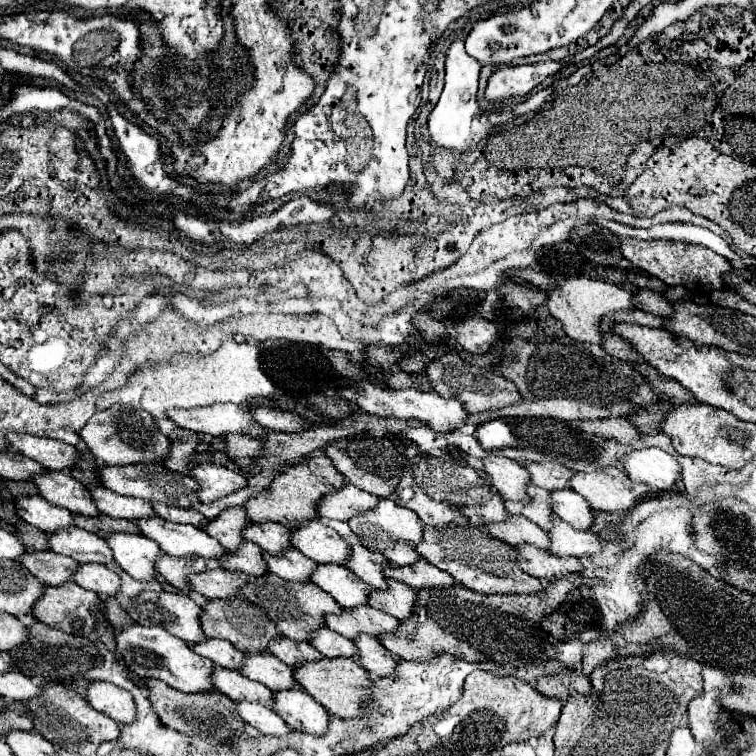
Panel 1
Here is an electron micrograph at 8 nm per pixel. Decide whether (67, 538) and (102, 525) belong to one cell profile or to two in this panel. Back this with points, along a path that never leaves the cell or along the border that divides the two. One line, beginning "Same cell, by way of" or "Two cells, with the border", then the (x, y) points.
Two cells, with the border (75, 526), (79, 527), (80, 529), (85, 529), (86, 531), (94, 533), (94, 535), (98, 535), (98, 537), (102, 537), (102, 539), (105, 539)

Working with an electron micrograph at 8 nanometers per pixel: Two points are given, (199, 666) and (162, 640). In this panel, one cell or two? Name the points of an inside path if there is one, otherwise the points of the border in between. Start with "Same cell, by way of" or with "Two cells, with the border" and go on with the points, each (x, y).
Same cell, by way of (182, 659)

